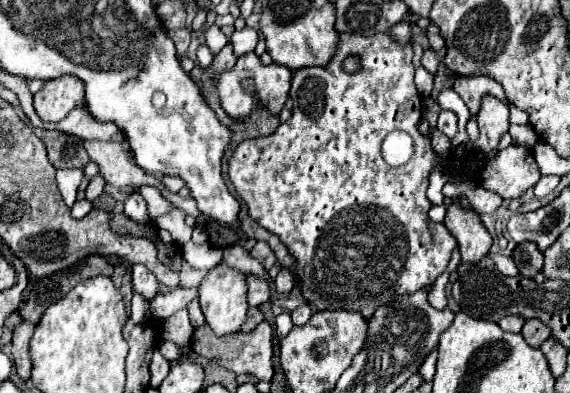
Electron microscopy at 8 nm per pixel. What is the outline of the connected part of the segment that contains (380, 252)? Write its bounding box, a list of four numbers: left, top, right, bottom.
[228,34,540,318]

